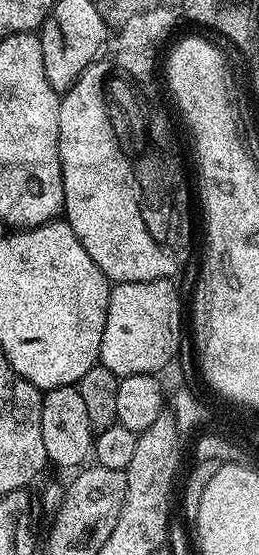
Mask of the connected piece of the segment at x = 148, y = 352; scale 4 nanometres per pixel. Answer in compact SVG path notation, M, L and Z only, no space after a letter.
M172 279L118 283L109 290L99 362L118 376L151 375L180 351L180 295Z

